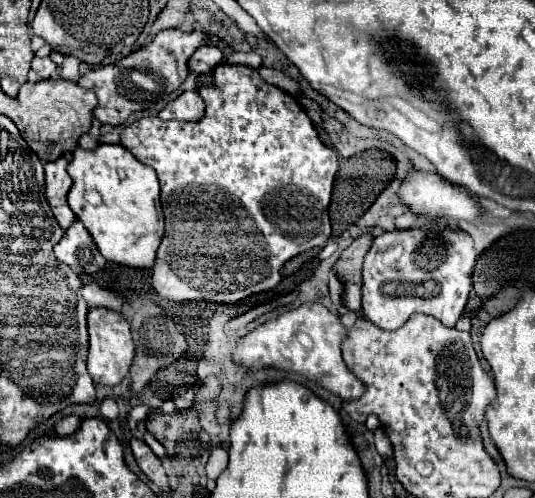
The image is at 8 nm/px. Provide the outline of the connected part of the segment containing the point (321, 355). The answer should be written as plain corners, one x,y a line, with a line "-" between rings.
308,301
280,315
278,319
266,321
264,325
242,337
230,357
238,367
248,373
268,367
292,371
308,377
310,381
318,381
326,391
338,395
342,401
354,401
364,391
364,385
356,381
354,373
350,373
342,361
342,341
346,333
348,329
342,325
338,315
328,311
318,301

